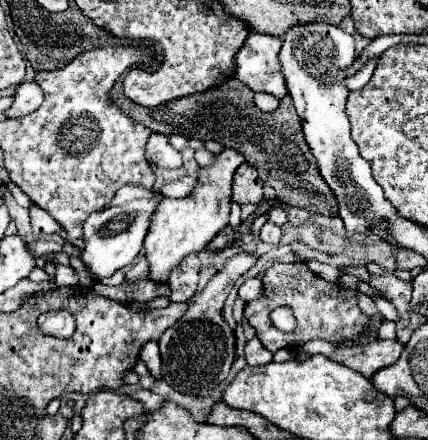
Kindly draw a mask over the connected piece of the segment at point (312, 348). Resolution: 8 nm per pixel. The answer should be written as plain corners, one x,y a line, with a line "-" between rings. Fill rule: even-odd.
375,339
367,345
355,345
355,347
337,347
329,341
309,341
301,347
295,349
297,353
307,353
307,355
325,355
331,361
337,361
361,375
365,375
367,379
383,369
389,367
391,363
395,363
403,351
403,343
399,343
397,339

